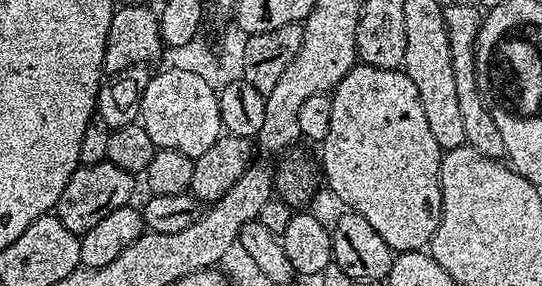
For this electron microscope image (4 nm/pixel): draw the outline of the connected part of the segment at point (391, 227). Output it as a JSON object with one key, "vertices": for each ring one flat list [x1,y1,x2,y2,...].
{"vertices":[[357,63,350,69,346,78,338,82,338,86,331,93,332,109,330,110,330,134,322,142,324,148,324,176,328,179,328,188,344,203,345,209,362,214,378,234,387,242,393,253,418,252,427,249,432,243,432,236,440,225,440,212,442,210,442,190,440,189,440,158,442,150,438,142,434,142,434,134,430,134,430,125,426,123,426,110,422,110,422,98,418,98,418,86,410,82,410,78,403,70,395,68,375,68,369,64]]}

